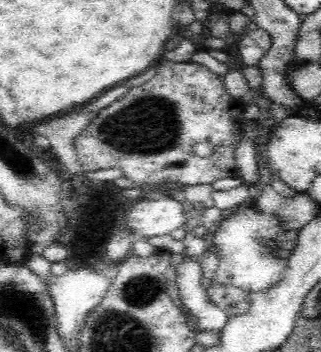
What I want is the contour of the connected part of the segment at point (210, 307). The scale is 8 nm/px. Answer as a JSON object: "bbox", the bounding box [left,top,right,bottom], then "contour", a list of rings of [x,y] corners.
{"bbox":[175,231,229,332],"contour":[[[188,231],[182,242],[186,246],[186,251],[184,251],[182,262],[176,263],[175,271],[179,303],[182,303],[184,312],[187,313],[194,332],[221,330],[227,325],[229,318],[222,309],[209,299],[206,289],[202,286],[202,264],[200,264],[200,260],[207,248],[206,241],[204,241],[204,237],[197,237],[192,231]]]}

